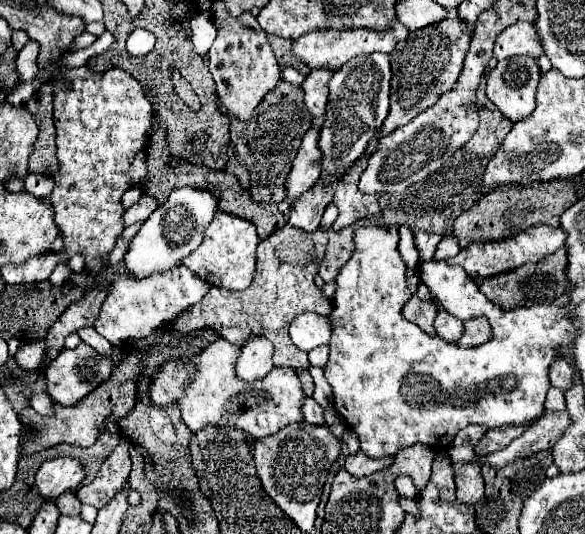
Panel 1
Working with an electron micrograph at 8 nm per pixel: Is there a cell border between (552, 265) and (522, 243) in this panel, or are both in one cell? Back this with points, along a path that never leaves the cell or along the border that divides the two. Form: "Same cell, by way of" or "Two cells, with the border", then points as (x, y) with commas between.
Two cells, with the border (478, 282), (503, 272), (510, 272), (523, 264), (541, 261), (566, 245)

